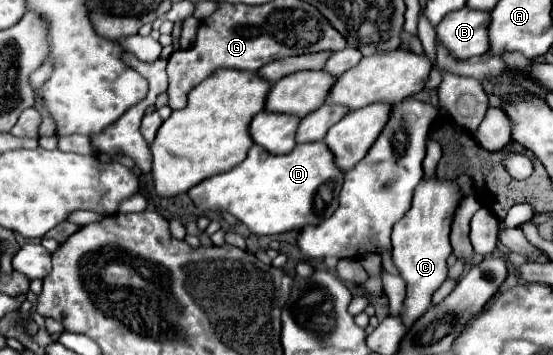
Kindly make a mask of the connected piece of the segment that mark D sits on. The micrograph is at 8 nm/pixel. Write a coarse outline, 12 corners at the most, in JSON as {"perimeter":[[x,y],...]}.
{"perimeter":[[325,142],[255,144],[187,194],[251,232],[319,224],[343,172]]}

